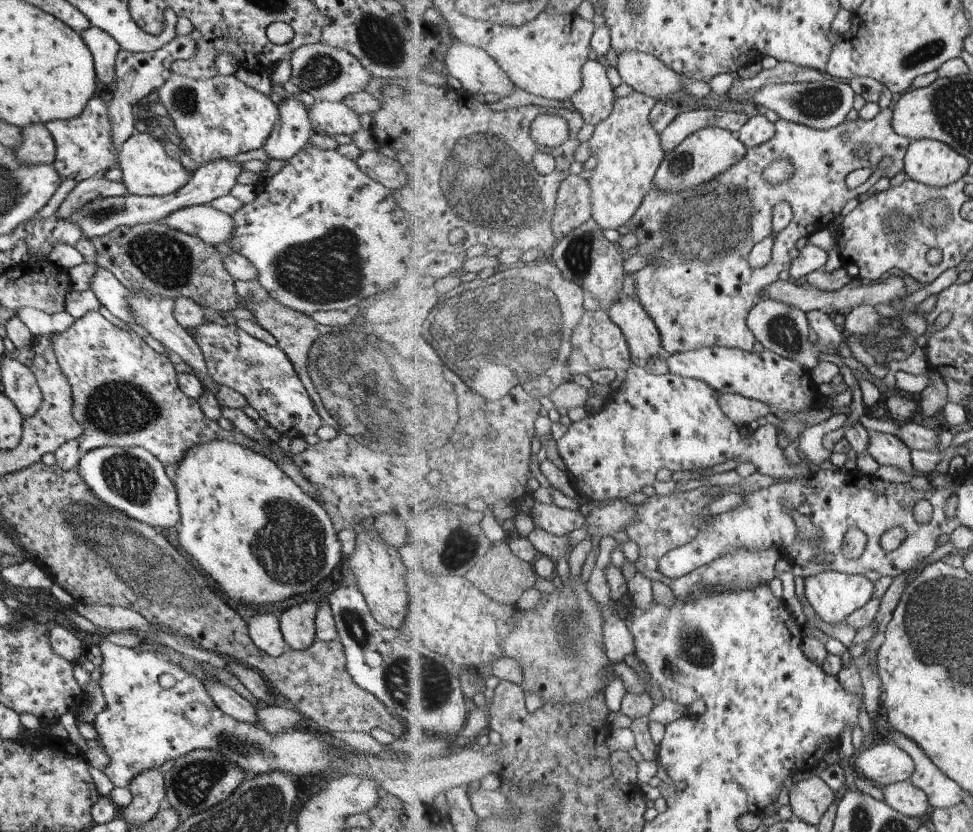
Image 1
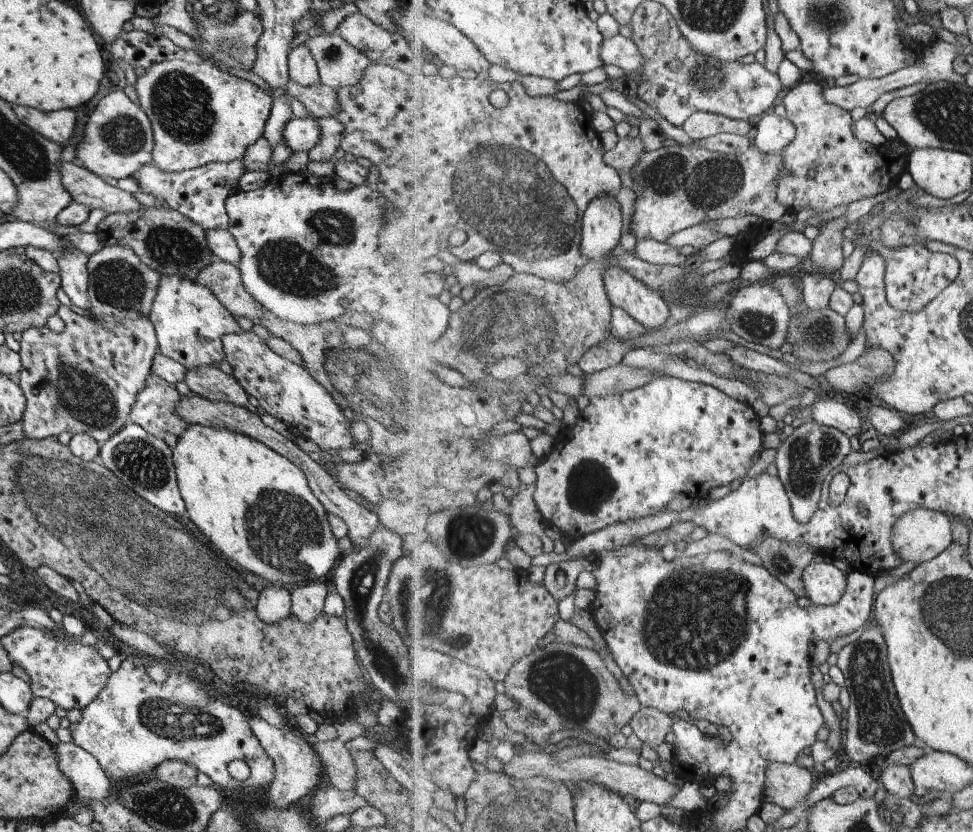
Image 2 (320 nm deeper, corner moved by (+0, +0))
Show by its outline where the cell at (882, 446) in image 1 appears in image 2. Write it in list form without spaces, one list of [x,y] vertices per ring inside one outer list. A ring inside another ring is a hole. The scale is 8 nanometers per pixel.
[[[829,393],[814,399],[812,417],[819,424],[842,430],[847,436],[858,436],[864,419],[857,414],[857,410],[849,408],[840,399]]]

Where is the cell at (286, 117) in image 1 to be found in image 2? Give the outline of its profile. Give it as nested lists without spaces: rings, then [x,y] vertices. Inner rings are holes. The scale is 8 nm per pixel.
[[[301,43],[290,48],[287,55],[288,78],[306,87],[319,82],[315,61],[308,51],[307,45]]]

